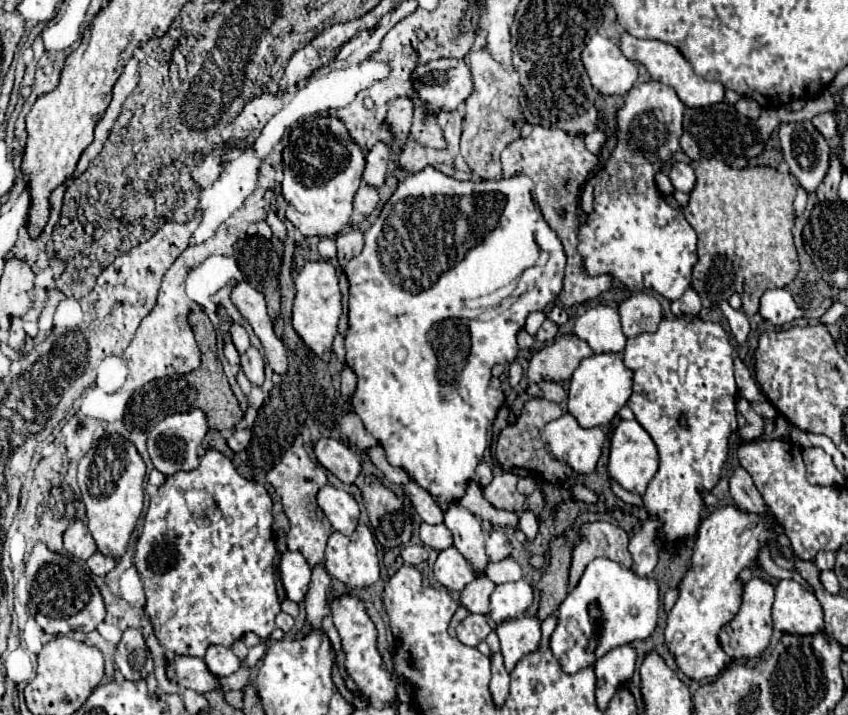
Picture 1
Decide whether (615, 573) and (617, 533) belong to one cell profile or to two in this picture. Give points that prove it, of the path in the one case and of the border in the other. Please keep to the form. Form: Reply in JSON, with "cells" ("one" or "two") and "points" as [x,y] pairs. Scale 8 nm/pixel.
{"cells":"two","points":[[568,591],[573,591],[577,587],[585,568],[595,558],[608,558],[618,562],[625,568],[632,568]]}

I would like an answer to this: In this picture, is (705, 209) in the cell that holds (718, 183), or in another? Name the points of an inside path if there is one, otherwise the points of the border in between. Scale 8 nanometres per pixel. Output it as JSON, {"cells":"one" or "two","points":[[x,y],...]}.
{"cells":"one","points":[[712,196]]}

